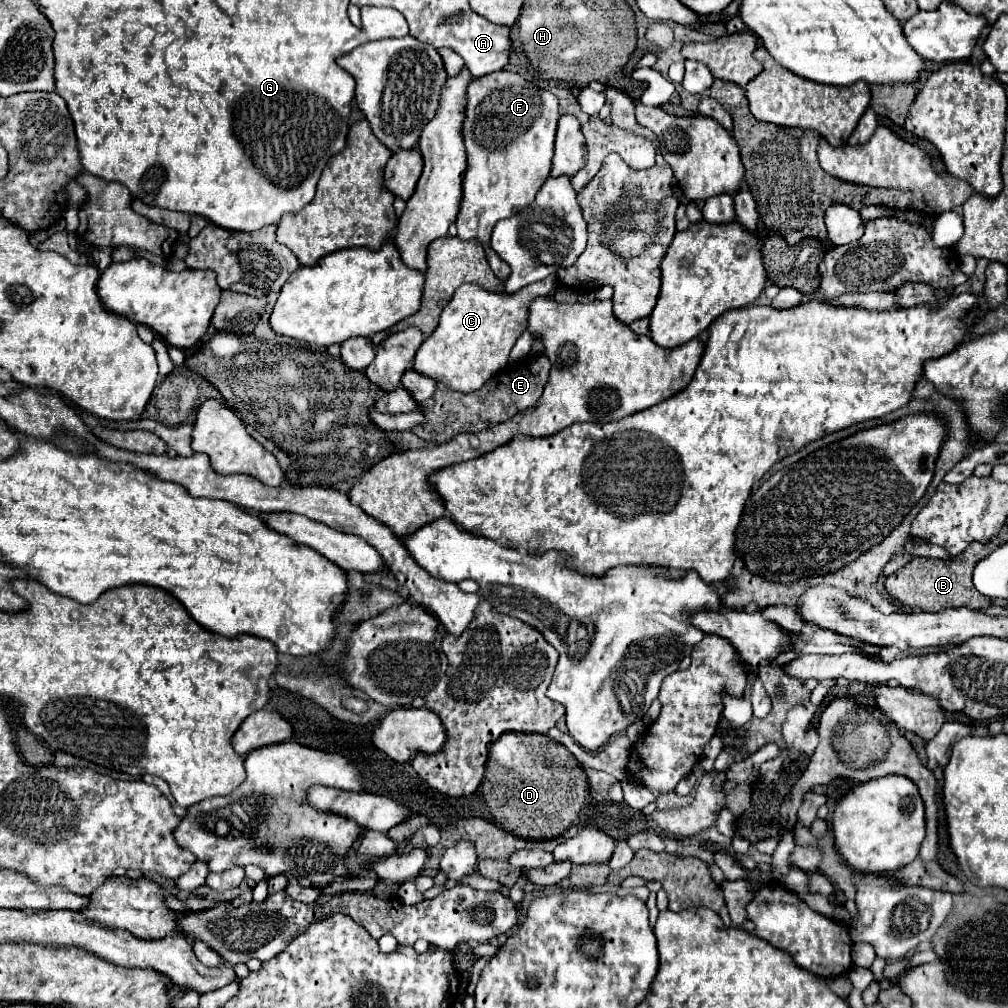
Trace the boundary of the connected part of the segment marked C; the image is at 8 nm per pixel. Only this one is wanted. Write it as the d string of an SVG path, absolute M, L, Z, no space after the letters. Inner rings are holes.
M549 275L529 287L513 295L489 293L479 285L467 283L459 287L451 299L451 303L443 309L437 329L423 341L413 359L413 369L423 375L447 383L447 387L455 391L477 391L491 379L491 375L499 373L509 363L509 353L515 341L527 329L529 305L533 299L549 295L557 287L557 277Z

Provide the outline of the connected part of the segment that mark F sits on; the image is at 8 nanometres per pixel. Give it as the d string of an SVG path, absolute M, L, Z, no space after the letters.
M495 71L473 79L467 97L463 137L469 165L463 179L461 209L455 221L457 235L459 239L481 241L493 273L501 281L507 281L511 269L491 249L491 229L497 221L527 207L549 177L559 101L553 93L535 87L511 71Z

